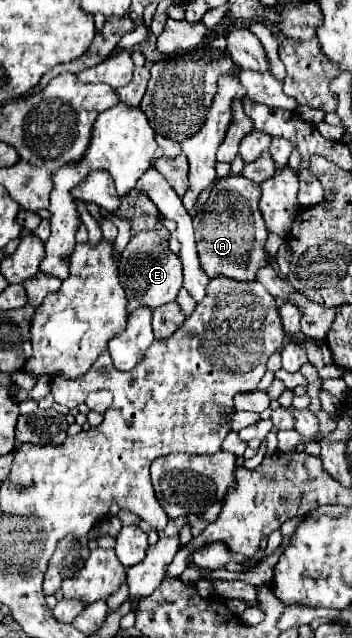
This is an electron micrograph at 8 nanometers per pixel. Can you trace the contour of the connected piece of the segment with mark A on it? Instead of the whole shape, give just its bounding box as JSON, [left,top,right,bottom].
[194,174,268,280]

